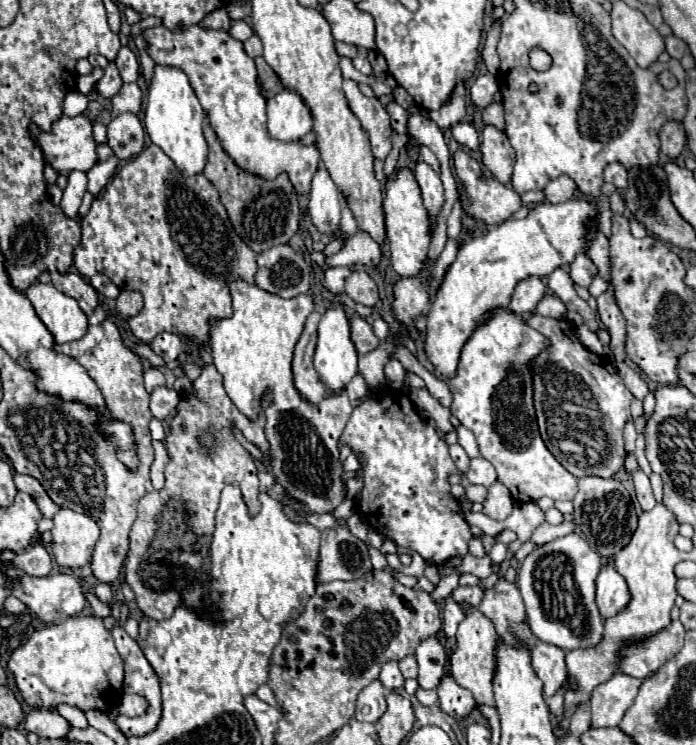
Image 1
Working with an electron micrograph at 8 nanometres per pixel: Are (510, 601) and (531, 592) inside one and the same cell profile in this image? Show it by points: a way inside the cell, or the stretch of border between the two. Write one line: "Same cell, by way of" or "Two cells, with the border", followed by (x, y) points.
Two cells, with the border (515, 582), (525, 603), (528, 627), (536, 641)

